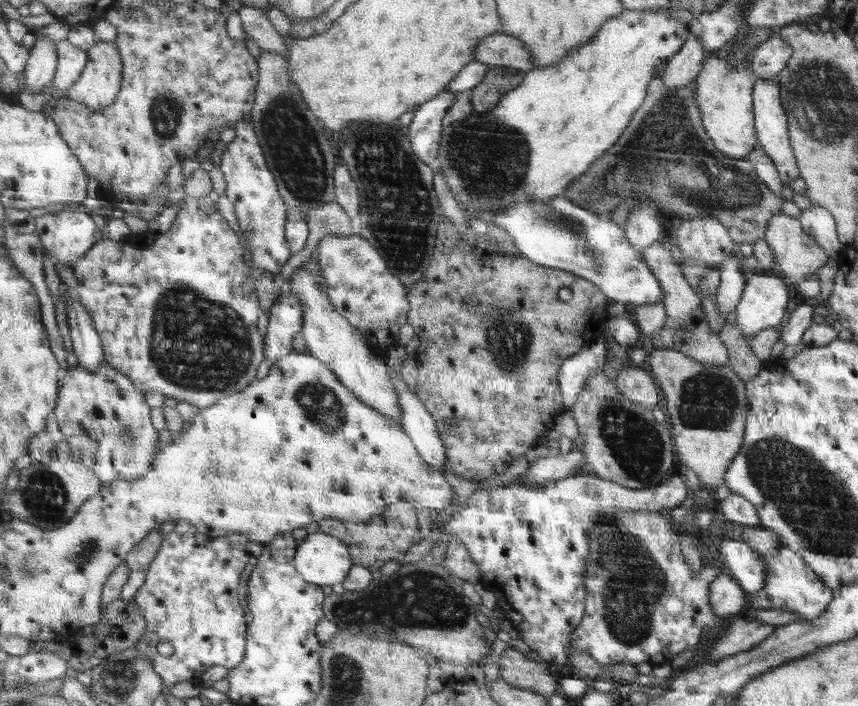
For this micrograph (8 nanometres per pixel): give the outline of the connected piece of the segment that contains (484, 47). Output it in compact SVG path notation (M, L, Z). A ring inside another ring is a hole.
M499 32L479 42L475 50L475 62L487 66L507 66L523 72L531 72L535 68L533 56L525 48L525 44L519 38L505 36Z

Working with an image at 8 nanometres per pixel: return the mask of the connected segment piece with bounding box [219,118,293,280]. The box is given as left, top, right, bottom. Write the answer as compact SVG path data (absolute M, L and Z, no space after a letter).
M253 118L239 120L239 124L235 126L235 134L237 134L235 140L223 146L221 166L219 166L219 170L223 172L227 180L227 198L235 206L235 216L239 220L241 232L251 242L253 272L273 274L275 280L281 280L279 272L287 264L287 260L293 256L291 244L287 242L289 206L279 192L279 186L271 168L267 166L265 152L261 148Z

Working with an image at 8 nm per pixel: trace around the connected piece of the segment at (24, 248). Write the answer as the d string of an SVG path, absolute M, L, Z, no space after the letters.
M13 210L9 214L9 218L5 220L5 230L3 230L3 236L5 236L5 246L9 248L9 258L15 262L15 266L19 266L19 270L37 286L39 290L39 298L43 302L43 318L45 318L45 324L47 324L47 330L51 334L51 346L55 350L55 358L59 360L59 366L61 366L61 376L65 376L71 368L69 368L69 350L65 348L65 338L61 334L61 326L59 326L59 320L57 320L57 302L51 300L51 294L49 294L49 288L45 284L45 270L43 270L43 254L47 252L45 246L43 246L43 240L39 236L39 230L37 230L37 218L31 218L27 210Z

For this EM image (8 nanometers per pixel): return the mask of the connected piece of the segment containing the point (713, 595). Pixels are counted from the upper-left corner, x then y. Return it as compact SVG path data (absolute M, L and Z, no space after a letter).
M721 572L709 586L709 598L707 598L707 608L713 614L719 614L721 618L737 616L743 602L745 592L737 584L735 578L731 578L727 572Z

